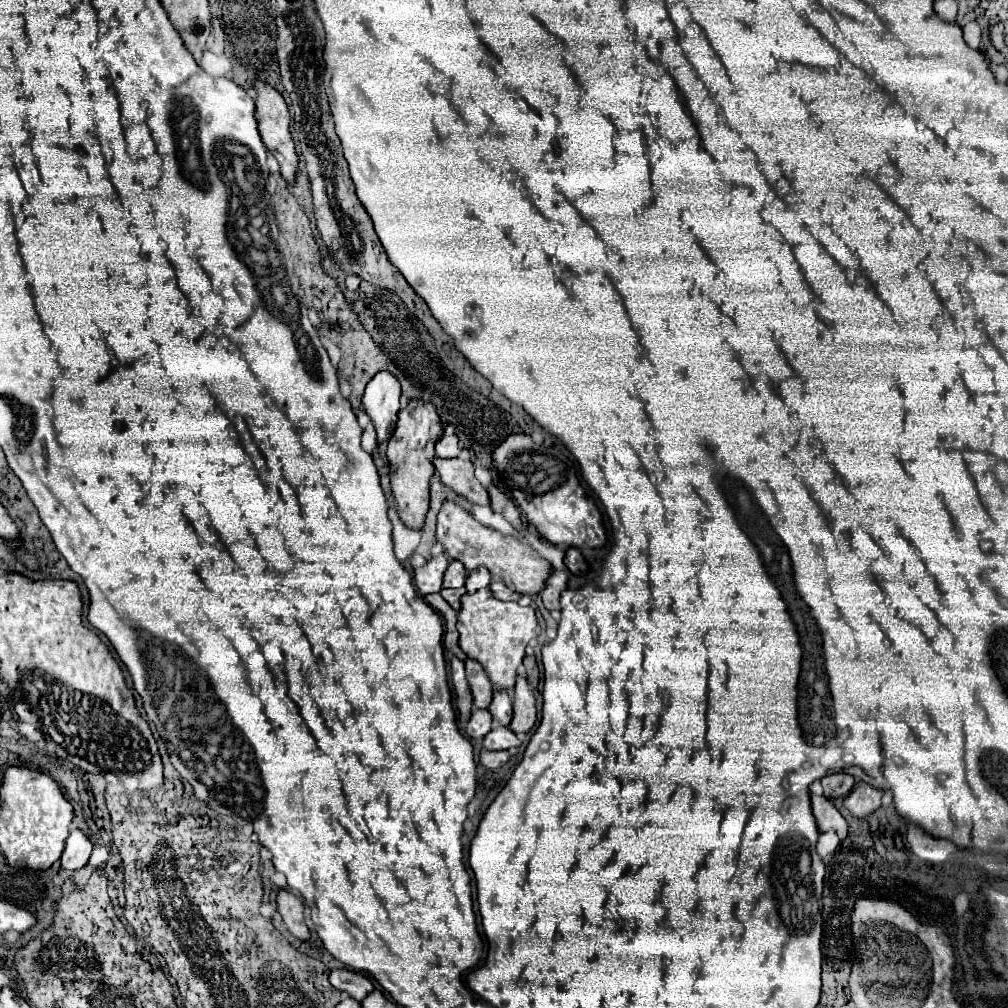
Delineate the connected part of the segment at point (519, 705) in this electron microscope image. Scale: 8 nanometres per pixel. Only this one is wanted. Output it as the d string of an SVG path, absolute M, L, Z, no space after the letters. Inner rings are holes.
M518 678L516 682L516 696L514 696L514 718L512 718L512 732L526 734L536 724L536 706L534 694L526 678Z

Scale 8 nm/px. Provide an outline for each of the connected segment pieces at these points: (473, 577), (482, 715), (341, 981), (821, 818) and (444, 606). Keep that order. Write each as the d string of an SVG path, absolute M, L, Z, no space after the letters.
M476 568L468 574L468 580L466 580L466 590L472 594L480 588L486 588L490 586L490 572L486 568Z
M474 708L472 710L472 718L466 726L466 734L474 740L480 740L484 738L488 732L492 730L492 714L488 710L480 710L480 708Z
M332 970L330 984L340 992L348 992L358 1002L364 1000L364 996L368 996L374 990L372 982L366 976L352 970Z
M812 794L812 810L814 810L814 816L816 816L816 822L818 822L820 832L834 830L840 840L846 838L848 824L842 818L842 814L836 810L836 806L826 796Z
M428 594L428 596L424 596L424 598L426 598L426 602L428 602L432 608L436 608L444 618L456 618L454 608L452 608L440 594Z

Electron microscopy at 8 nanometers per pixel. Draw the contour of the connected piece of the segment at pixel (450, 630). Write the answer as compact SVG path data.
M452 620L452 624L446 624L446 634L444 634L444 646L456 654L460 660L466 660L466 654L460 650L458 646L458 630L456 630L456 620Z

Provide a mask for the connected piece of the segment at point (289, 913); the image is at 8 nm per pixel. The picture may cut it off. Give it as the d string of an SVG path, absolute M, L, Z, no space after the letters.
M280 890L276 902L278 902L278 912L282 914L282 920L288 926L290 934L294 938L302 940L302 942L308 942L310 940L310 930L304 924L304 904L302 904L302 898L292 894L292 892Z

